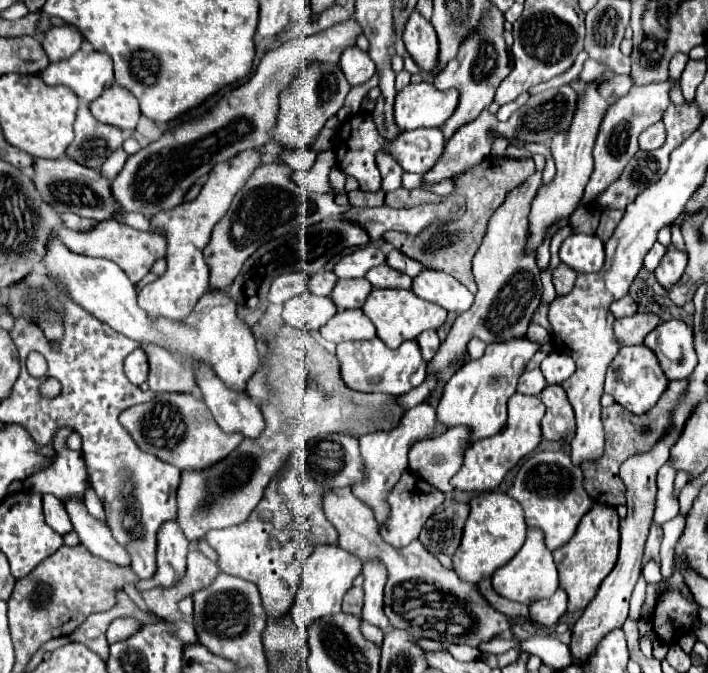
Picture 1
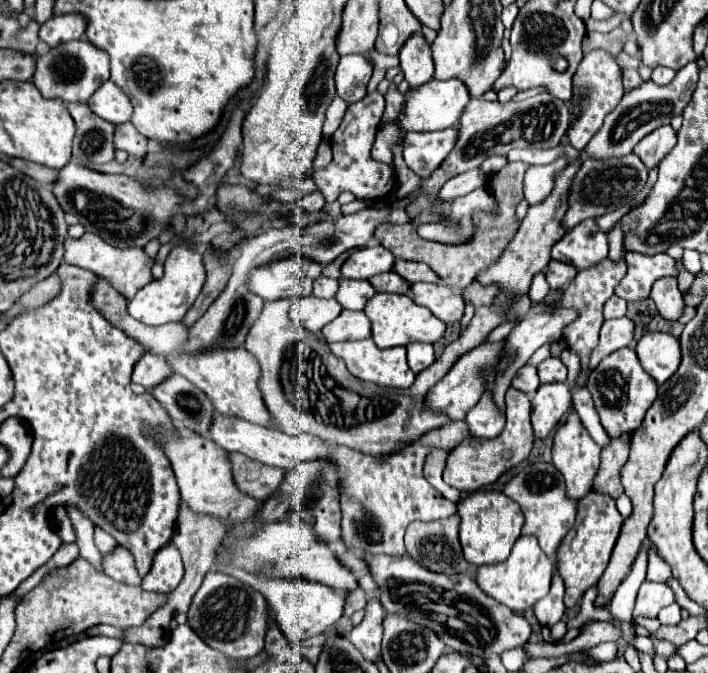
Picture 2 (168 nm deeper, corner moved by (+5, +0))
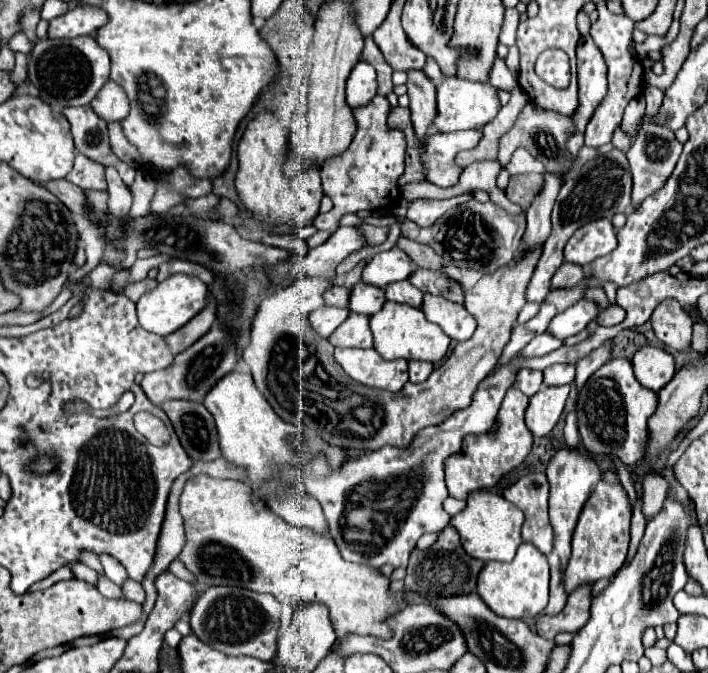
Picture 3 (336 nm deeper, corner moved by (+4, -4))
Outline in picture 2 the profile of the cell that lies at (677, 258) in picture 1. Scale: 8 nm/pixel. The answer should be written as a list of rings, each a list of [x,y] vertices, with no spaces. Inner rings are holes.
[[[661,278],[653,284],[651,290],[651,300],[657,306],[657,312],[661,314],[661,318],[675,322],[681,318],[683,314],[683,296],[677,288],[677,280],[675,278]]]

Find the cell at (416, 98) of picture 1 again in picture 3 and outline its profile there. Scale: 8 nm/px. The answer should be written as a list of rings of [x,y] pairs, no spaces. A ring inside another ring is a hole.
[[[444,78],[442,84],[438,86],[436,94],[436,118],[434,118],[434,128],[438,132],[454,132],[454,130],[470,130],[488,124],[496,114],[498,114],[498,98],[496,90],[490,84],[480,84],[480,82],[468,82],[460,78]]]

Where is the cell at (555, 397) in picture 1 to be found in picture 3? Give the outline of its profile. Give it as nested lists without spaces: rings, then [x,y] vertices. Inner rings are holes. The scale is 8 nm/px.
[[[542,386],[542,390],[530,398],[530,406],[526,410],[526,426],[534,436],[550,434],[550,430],[560,420],[568,392],[570,386]]]

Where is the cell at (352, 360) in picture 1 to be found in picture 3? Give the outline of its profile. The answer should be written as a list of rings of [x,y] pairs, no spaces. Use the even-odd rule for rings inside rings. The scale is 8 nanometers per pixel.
[[[372,335],[372,348],[350,348],[350,346],[334,346],[334,358],[336,358],[336,362],[342,366],[342,370],[352,378],[352,380],[356,380],[356,382],[360,382],[360,384],[364,384],[364,386],[372,386],[372,388],[382,388],[382,390],[390,390],[390,392],[400,392],[402,388],[404,388],[404,384],[408,382],[408,362],[406,360],[384,360],[373,347],[373,335]]]

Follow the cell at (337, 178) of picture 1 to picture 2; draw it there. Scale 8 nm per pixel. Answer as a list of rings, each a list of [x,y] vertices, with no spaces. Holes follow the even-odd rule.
[[[317,191],[298,199],[297,203],[304,212],[311,213],[322,210],[325,200],[321,192]]]

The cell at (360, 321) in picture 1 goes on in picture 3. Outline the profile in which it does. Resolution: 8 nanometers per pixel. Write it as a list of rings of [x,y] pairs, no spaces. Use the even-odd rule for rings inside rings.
[[[350,314],[328,338],[332,346],[350,346],[350,348],[372,348],[372,332],[368,328],[368,316]]]

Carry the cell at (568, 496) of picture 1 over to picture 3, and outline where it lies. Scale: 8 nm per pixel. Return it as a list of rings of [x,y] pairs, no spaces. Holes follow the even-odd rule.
[[[544,472],[526,474],[504,490],[504,498],[518,506],[526,516],[522,540],[532,542],[542,554],[550,554],[554,548],[554,528],[548,518],[548,494],[550,486]]]

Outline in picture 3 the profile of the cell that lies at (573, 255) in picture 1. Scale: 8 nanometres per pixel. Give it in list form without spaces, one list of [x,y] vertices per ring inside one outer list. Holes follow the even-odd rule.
[[[594,220],[578,228],[564,248],[564,260],[586,266],[600,256],[610,254],[616,248],[616,232],[610,220]]]

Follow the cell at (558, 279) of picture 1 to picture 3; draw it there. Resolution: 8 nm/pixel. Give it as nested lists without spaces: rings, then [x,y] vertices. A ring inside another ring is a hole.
[[[564,262],[552,276],[552,288],[574,288],[584,278],[584,270],[578,264]]]

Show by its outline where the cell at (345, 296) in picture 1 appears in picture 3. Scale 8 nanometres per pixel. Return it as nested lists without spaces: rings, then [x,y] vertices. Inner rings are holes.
[[[358,282],[358,284],[350,290],[348,308],[350,308],[352,312],[372,316],[374,312],[378,312],[378,310],[382,308],[384,302],[386,302],[386,298],[384,298],[384,290],[382,290],[382,288],[376,288],[376,286]]]

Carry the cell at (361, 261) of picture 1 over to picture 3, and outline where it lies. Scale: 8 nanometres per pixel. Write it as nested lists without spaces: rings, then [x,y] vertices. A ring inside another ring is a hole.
[[[392,248],[388,252],[376,254],[372,260],[366,262],[362,270],[362,282],[368,282],[372,286],[384,288],[384,284],[406,280],[412,274],[414,266],[408,260],[400,248]]]

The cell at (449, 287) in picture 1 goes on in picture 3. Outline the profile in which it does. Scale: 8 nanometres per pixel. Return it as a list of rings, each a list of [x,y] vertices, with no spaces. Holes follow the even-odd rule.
[[[424,294],[422,310],[430,322],[438,324],[450,338],[458,342],[468,340],[476,330],[476,320],[464,308],[464,304],[458,304],[434,294]]]

